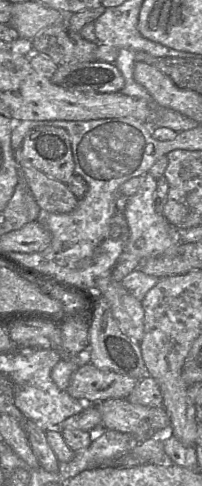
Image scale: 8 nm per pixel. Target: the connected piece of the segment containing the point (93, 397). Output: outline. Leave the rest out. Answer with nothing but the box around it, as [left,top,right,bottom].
[66,363,138,404]

